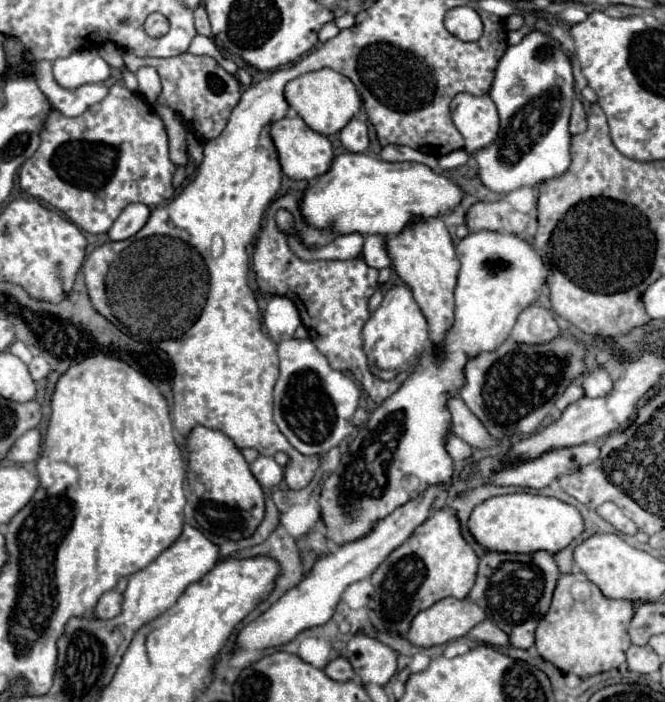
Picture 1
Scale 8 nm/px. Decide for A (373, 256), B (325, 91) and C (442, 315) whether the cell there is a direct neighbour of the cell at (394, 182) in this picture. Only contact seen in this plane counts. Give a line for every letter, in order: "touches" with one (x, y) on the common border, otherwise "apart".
A: touches (375, 234)
B: apart
C: touches (410, 221)

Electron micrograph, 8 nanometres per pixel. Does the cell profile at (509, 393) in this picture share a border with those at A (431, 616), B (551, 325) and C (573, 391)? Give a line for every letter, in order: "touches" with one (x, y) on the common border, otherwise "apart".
A: apart
B: touches (535, 344)
C: touches (562, 393)

